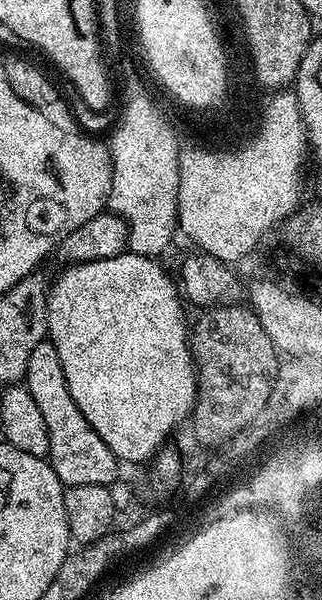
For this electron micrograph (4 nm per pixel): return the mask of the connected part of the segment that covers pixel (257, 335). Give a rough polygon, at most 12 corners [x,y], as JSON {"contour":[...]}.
{"contour":[[214,305],[191,327],[208,449],[251,423],[279,352],[249,305]]}

